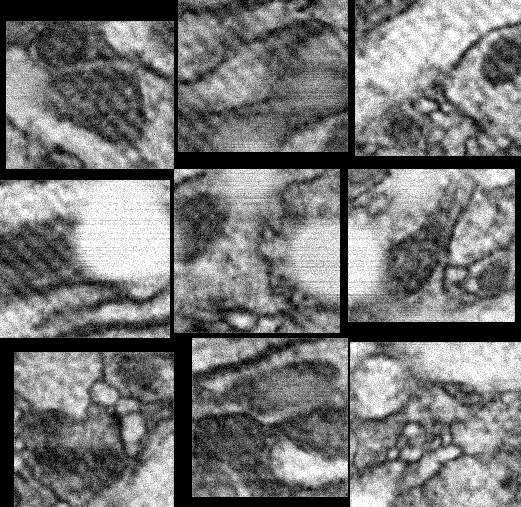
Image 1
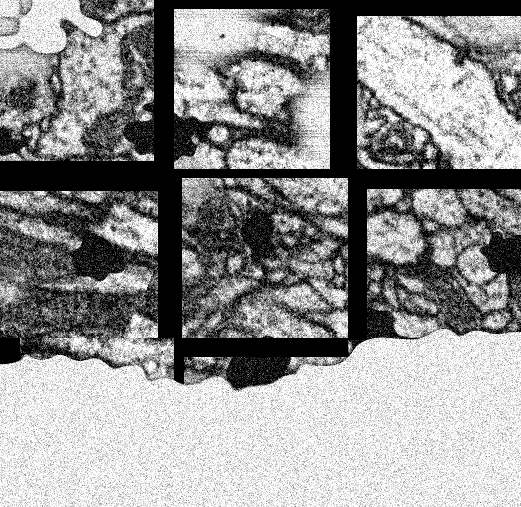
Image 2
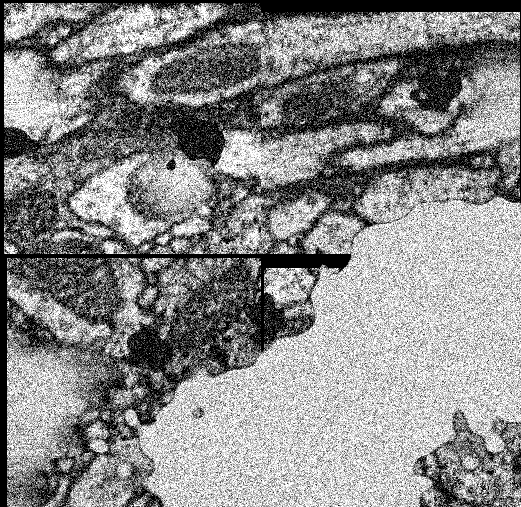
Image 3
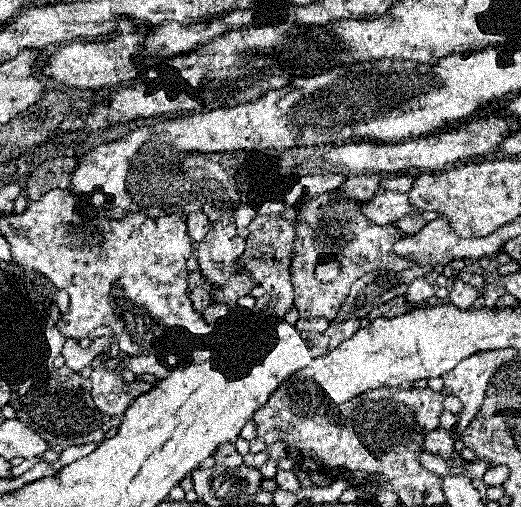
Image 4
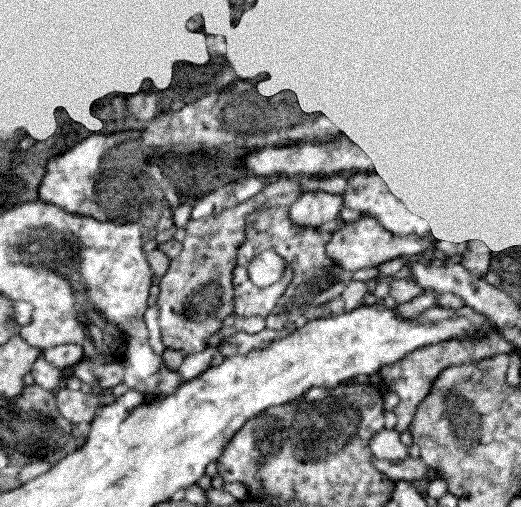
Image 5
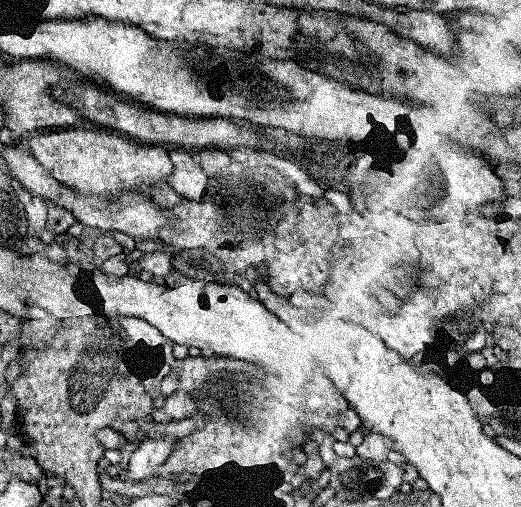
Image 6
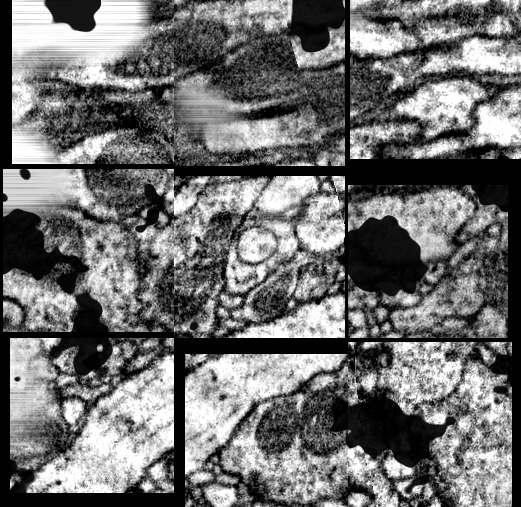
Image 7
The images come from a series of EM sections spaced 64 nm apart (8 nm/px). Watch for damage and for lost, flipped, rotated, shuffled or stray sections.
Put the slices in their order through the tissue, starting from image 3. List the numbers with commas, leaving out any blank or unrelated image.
3, 1, 7, 2, 5, 4, 6

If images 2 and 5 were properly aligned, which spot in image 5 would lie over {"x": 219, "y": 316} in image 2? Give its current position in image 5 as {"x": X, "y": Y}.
{"x": 512, "y": 341}

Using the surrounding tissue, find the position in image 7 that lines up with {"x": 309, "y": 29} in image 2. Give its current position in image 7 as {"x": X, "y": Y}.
{"x": 408, "y": 48}

